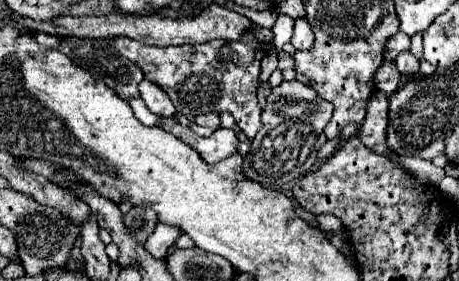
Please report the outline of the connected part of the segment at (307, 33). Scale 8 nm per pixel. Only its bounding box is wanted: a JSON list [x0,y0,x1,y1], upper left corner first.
[292,17,314,49]

